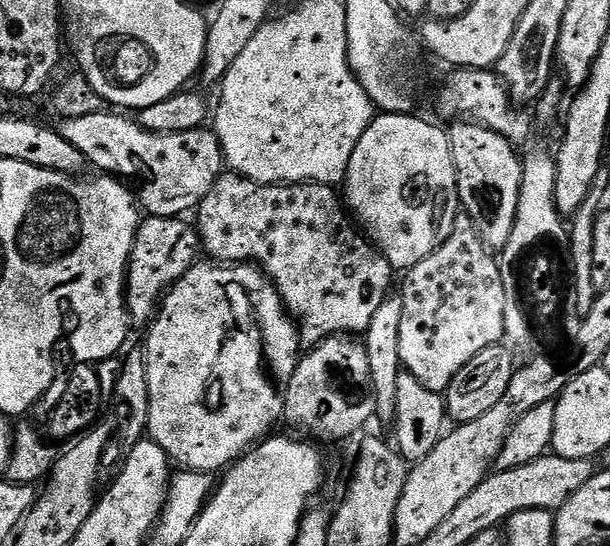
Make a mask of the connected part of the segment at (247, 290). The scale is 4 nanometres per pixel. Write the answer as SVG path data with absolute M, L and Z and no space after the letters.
M217 262L195 264L193 268L188 270L188 274L184 274L184 278L176 281L174 287L167 291L158 309L158 314L155 316L153 324L149 325L147 332L150 333L146 336L144 355L148 370L150 405L148 406L146 430L149 439L158 443L160 450L164 450L164 454L169 456L179 469L188 472L221 473L259 443L271 431L269 428L277 420L283 419L286 411L286 387L300 359L300 351L298 352L298 348L300 349L300 329L290 313L286 311L286 305L282 303L280 294L274 289L270 279L263 274L261 268L249 262L229 266Z

